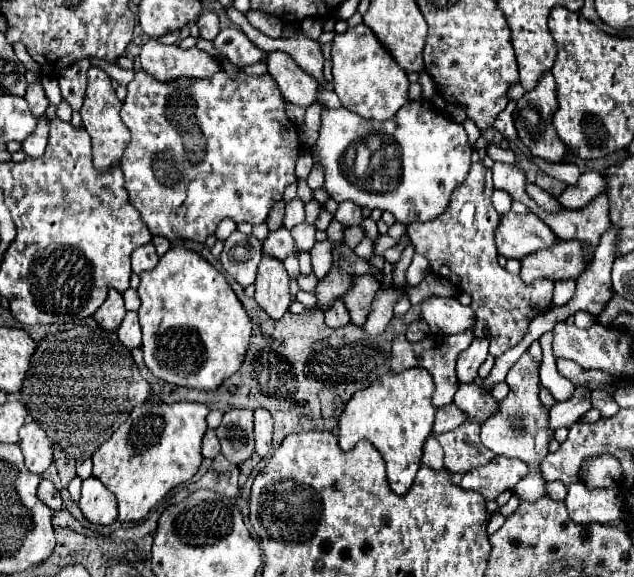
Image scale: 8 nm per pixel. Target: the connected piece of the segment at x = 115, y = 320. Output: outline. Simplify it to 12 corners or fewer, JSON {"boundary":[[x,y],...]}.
{"boundary":[[109,291],[95,311],[99,327],[113,331],[127,309],[119,291]]}

